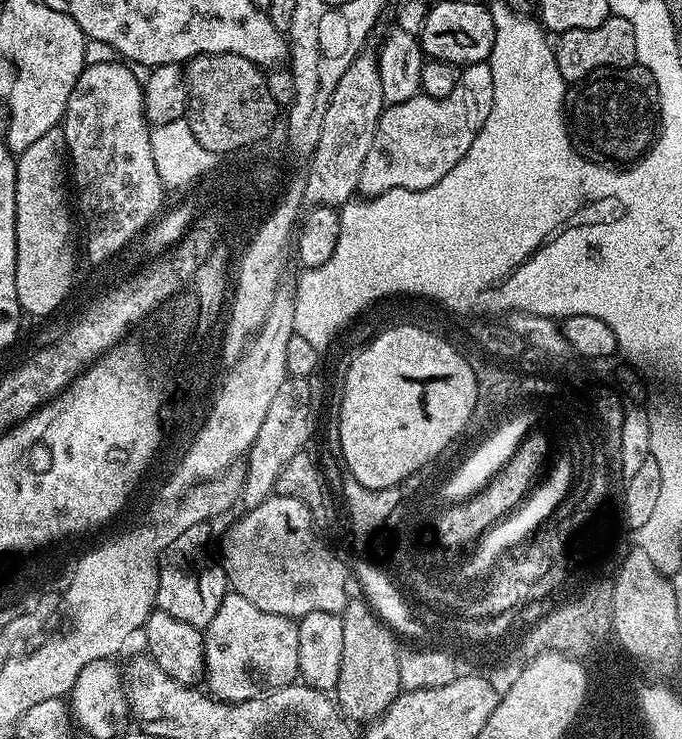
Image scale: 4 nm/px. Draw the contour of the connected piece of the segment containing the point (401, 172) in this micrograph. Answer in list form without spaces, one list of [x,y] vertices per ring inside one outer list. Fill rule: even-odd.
[[[485,62],[467,65],[460,73],[458,86],[446,98],[421,94],[401,104],[387,105],[380,113],[366,162],[362,162],[359,195],[373,198],[397,190],[413,194],[434,186],[470,150],[478,130],[490,118],[493,102],[494,74]]]

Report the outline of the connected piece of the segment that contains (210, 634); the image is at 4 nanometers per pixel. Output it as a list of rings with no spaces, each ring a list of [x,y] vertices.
[[[229,591],[204,633],[207,691],[217,700],[238,704],[293,683],[299,677],[297,621],[258,610],[242,594]]]

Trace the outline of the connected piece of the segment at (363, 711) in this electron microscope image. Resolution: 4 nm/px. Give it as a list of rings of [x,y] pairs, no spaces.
[[[364,598],[349,599],[340,621],[342,622],[342,662],[338,670],[334,699],[341,713],[349,721],[378,720],[402,692],[391,636],[388,636],[383,620]]]

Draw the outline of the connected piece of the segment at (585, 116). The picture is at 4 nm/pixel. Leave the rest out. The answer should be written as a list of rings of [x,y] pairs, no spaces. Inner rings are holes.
[[[640,63],[632,64],[629,68],[606,68],[599,72],[593,72],[591,76],[587,76],[584,80],[577,80],[564,93],[564,125],[568,127],[568,137],[572,143],[572,147],[576,149],[580,155],[585,156],[590,162],[601,164],[607,168],[609,172],[625,172],[627,168],[632,168],[648,153],[654,141],[658,136],[658,105],[660,96],[656,93],[656,83],[650,74],[650,70],[646,70]]]

